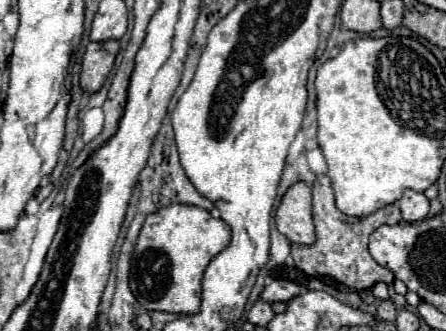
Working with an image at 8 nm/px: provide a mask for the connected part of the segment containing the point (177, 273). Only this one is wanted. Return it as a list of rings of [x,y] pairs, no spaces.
[[[175,204],[149,214],[131,258],[129,286],[133,296],[147,310],[197,314],[201,304],[203,272],[207,264],[229,244],[229,240],[229,226],[197,206]]]

